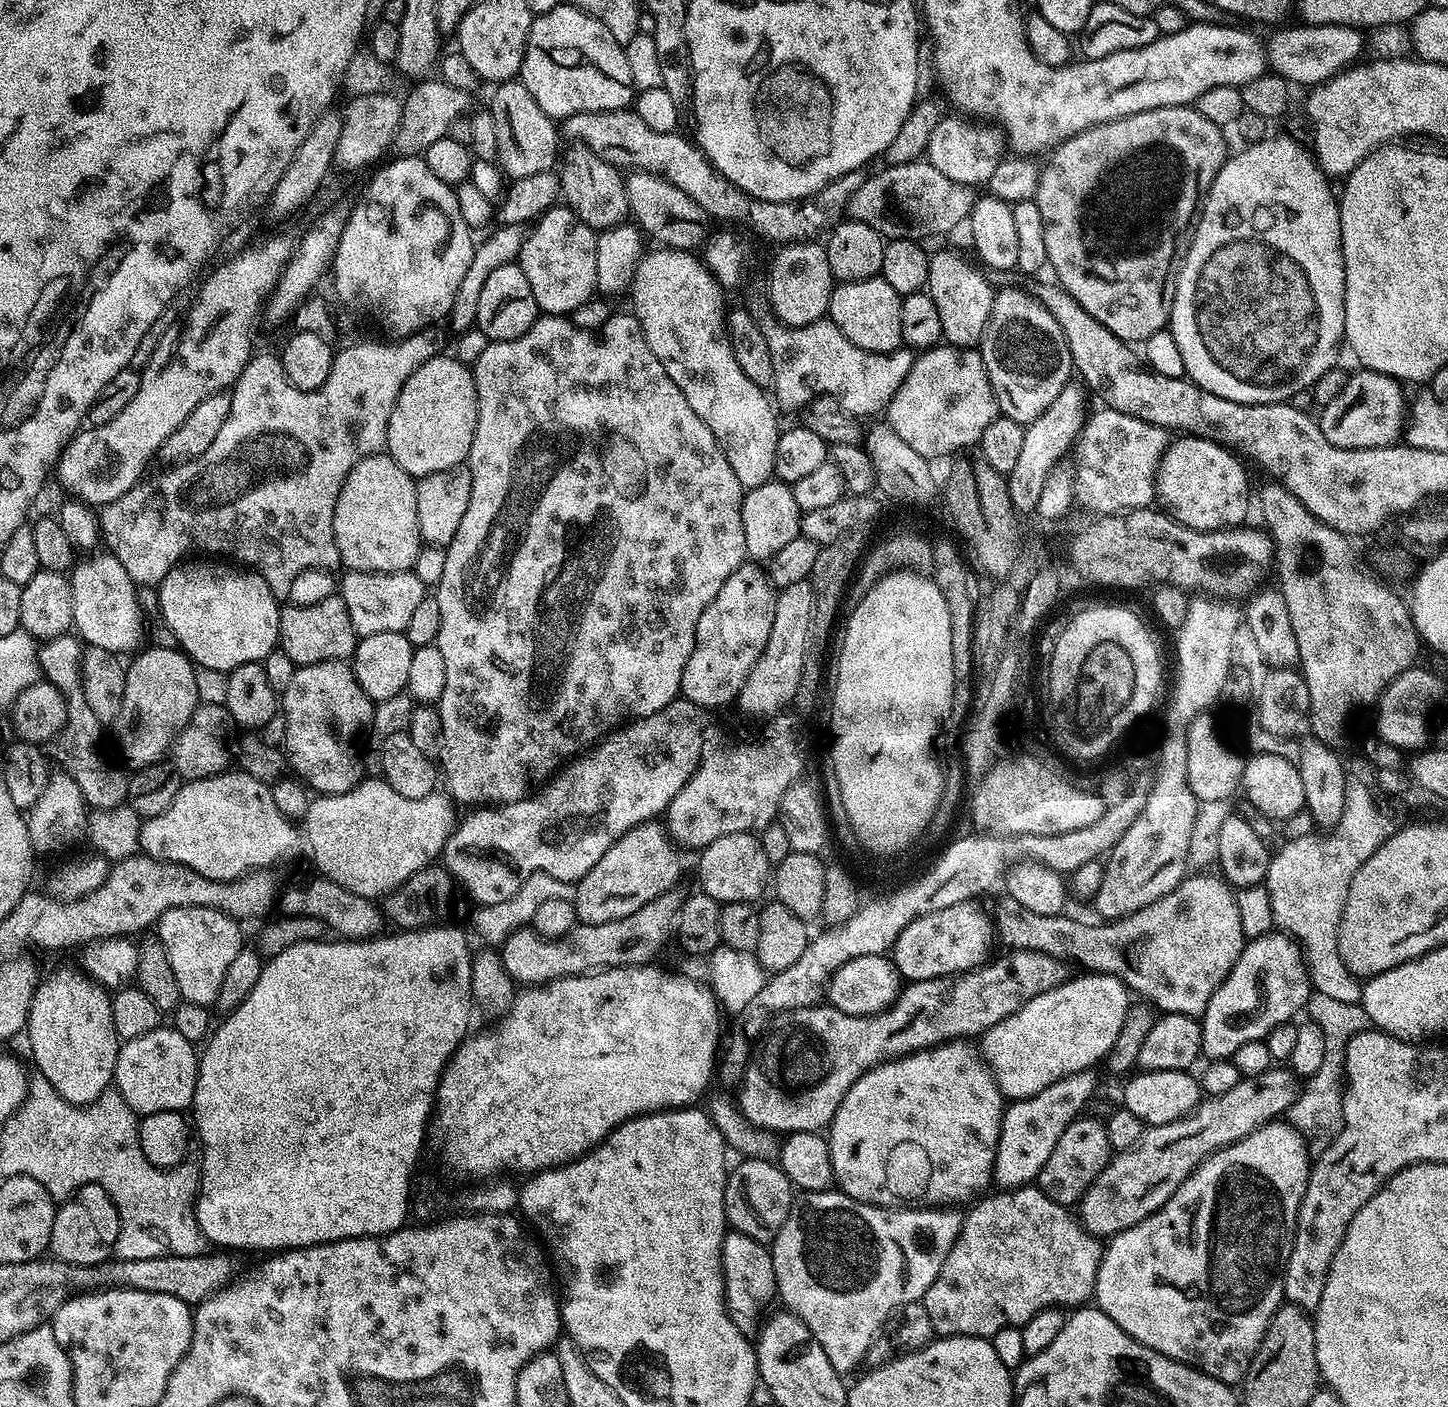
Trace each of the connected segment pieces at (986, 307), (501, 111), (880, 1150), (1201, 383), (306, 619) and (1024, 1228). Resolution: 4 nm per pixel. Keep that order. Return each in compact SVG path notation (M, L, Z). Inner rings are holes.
M940 248L928 257L926 291L930 298L934 298L934 307L938 309L938 318L942 321L942 337L954 348L976 348L986 330L986 318L990 318L994 287L983 276L985 273L973 264L952 248Z
M518 78L505 80L495 85L496 93L492 96L490 111L494 118L498 154L496 160L505 177L521 180L530 174L542 174L553 171L558 164L558 153L562 143L556 137L557 121L548 116L534 102L534 94Z
M967 1039L949 1040L937 1048L923 1048L921 1052L911 1052L908 1056L899 1056L897 1060L888 1060L871 1068L842 1098L832 1123L826 1132L828 1153L832 1159L832 1178L835 1187L863 1204L877 1204L880 1208L934 1208L937 1206L956 1206L959 1200L971 1201L977 1194L983 1193L987 1184L993 1183L992 1167L998 1150L998 1138L1002 1130L1002 1118L1006 1107L1006 1097L1001 1094L1000 1087L992 1077L992 1072L984 1062L981 1049Z
M1273 135L1273 136L1272 136L1272 137L1271 137L1271 138L1269 138L1269 139L1266 139L1266 140L1263 140L1263 141L1262 141L1262 142L1258 142L1258 143L1257 143L1257 144L1249 144L1249 145L1247 145L1247 146L1244 146L1244 147L1241 147L1241 149L1242 149L1242 150L1241 150L1241 152L1240 152L1240 153L1238 153L1238 154L1237 154L1237 156L1236 156L1236 153L1235 153L1235 154L1232 154L1232 155L1229 155L1229 157L1228 157L1228 159L1227 159L1227 160L1225 160L1225 162L1224 162L1224 165L1223 165L1223 166L1221 166L1221 168L1220 168L1220 169L1219 169L1219 170L1218 170L1218 174L1217 174L1217 175L1216 175L1216 177L1215 177L1215 178L1214 178L1214 182L1213 182L1213 183L1212 183L1212 185L1211 185L1211 186L1209 186L1209 187L1208 187L1208 188L1207 188L1207 190L1206 190L1206 195L1205 195L1205 196L1204 196L1204 197L1203 197L1203 200L1202 200L1202 207L1201 207L1201 209L1200 209L1200 215L1199 215L1199 217L1198 217L1198 219L1197 219L1197 221L1196 221L1196 230L1195 230L1195 232L1193 232L1193 234L1192 234L1192 244L1191 244L1191 245L1190 245L1190 247L1189 247L1189 248L1188 248L1188 252L1187 252L1187 254L1186 254L1186 255L1184 255L1184 265L1183 265L1183 266L1181 266L1181 268L1180 268L1180 273L1179 273L1179 274L1178 274L1178 278L1177 278L1177 279L1176 279L1176 293L1175 293L1175 294L1174 294L1174 302L1173 302L1173 303L1172 303L1172 319L1171 319L1171 321L1170 321L1170 330L1171 330L1171 332L1172 332L1172 333L1173 333L1173 334L1174 334L1174 342L1178 342L1178 350L1179 350L1179 351L1180 351L1180 353L1182 353L1182 362L1183 362L1183 363L1184 363L1184 370L1185 370L1185 373L1186 373L1186 376L1187 376L1187 379L1189 379L1189 380L1191 380L1191 381L1192 381L1192 383L1194 383L1194 384L1197 384L1197 385L1198 385L1198 387L1199 387L1199 388L1201 388L1201 389L1202 389L1202 390L1206 390L1206 391L1207 391L1207 392L1209 392L1209 393L1210 393L1210 394L1218 394L1218 398L1230 398L1230 402L1238 402L1238 403L1239 403L1239 404L1279 404L1279 403L1281 403L1281 402L1288 402L1288 401L1291 401L1291 400L1292 400L1292 399L1293 399L1293 397L1292 397L1292 395L1294 395L1294 394L1295 394L1295 392L1300 392L1300 391L1302 391L1302 390L1303 390L1303 388L1304 388L1304 391L1305 391L1305 390L1308 390L1308 389L1311 389L1311 387L1312 387L1312 385L1313 385L1313 384L1315 384L1315 383L1316 383L1316 382L1318 382L1318 380L1319 380L1319 379L1320 379L1320 378L1321 378L1321 377L1322 377L1322 374L1324 374L1324 373L1325 373L1325 372L1327 372L1327 371L1330 371L1330 369L1332 369L1332 368L1335 368L1335 367L1337 367L1337 364L1338 364L1338 360L1336 360L1336 355L1338 355L1338 354L1339 354L1339 352L1340 352L1340 344L1341 344L1341 348L1342 348L1342 341L1343 341L1343 340L1344 340L1344 255L1343 255L1343 254L1342 254L1342 230L1341 230L1341 229L1340 229L1340 206L1339 206L1339 203L1338 203L1338 196L1337 196L1337 193L1336 193L1336 192L1335 192L1335 191L1334 191L1334 192L1333 192L1333 193L1332 193L1332 188L1331 188L1331 186L1330 186L1330 185L1328 185L1328 184L1331 184L1331 183L1330 183L1330 180L1329 180L1329 177L1327 177L1327 176L1325 176L1325 175L1324 175L1324 172L1323 172L1323 170L1322 170L1322 169L1320 169L1320 166L1319 166L1319 164L1317 164L1317 163L1316 163L1316 161L1315 161L1315 159L1314 159L1314 157L1313 157L1313 155L1312 155L1312 153L1311 153L1311 151L1309 151L1309 149L1308 149L1308 148L1307 148L1307 147L1305 147L1305 145L1304 145L1304 148L1303 148L1303 146L1302 146L1302 145L1300 145L1300 144L1299 144L1299 142L1298 142L1298 141L1296 141L1296 140L1291 140L1291 138L1290 138L1290 137L1288 137L1288 136L1276 136L1276 137L1275 137L1275 136L1276 136L1276 135Z
M339 594L324 596L313 604L288 604L280 609L280 643L279 651L290 658L297 666L330 662L331 660L347 661L356 651L358 637L350 622L346 602Z
M1038 1186L1014 1188L1005 1191L1003 1194L996 1195L1000 1196L985 1195L983 1198L980 1198L985 1198L985 1200L977 1199L975 1203L971 1205L973 1208L970 1209L969 1212L966 1212L962 1230L958 1234L958 1238L954 1242L954 1246L942 1266L938 1278L934 1278L930 1290L926 1290L922 1303L926 1306L926 1314L930 1314L932 1331L937 1337L983 1336L990 1338L994 1333L1003 1328L1009 1326L1023 1326L1026 1322L1030 1322L1030 1318L1034 1318L1034 1314L1038 1314L1043 1308L1055 1308L1057 1306L1065 1306L1064 1304L1080 1306L1087 1301L1084 1300L1087 1296L1089 1299L1089 1297L1095 1293L1098 1266L1100 1265L1100 1257L1102 1255L1101 1241L1089 1236L1088 1233L1084 1231L1079 1219L1077 1219L1073 1213L1072 1216L1068 1213L1071 1211L1069 1211L1065 1205L1055 1204L1050 1198L1046 1198L1046 1194Z

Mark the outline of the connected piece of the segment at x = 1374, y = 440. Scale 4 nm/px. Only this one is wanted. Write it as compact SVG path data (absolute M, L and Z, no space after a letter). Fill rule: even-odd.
M1353 371L1342 387L1342 392L1329 404L1319 409L1318 423L1320 429L1322 434L1326 434L1326 438L1330 442L1334 442L1334 446L1342 446L1343 448L1386 448L1389 444L1397 443L1402 427L1406 422L1406 400L1404 404L1404 392L1400 389L1403 388L1401 381L1381 372L1359 371L1356 373Z

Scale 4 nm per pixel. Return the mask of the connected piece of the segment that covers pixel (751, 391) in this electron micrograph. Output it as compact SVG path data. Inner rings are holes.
M663 246L655 250L657 252L649 251L640 257L636 277L630 285L631 311L642 326L642 334L646 334L650 350L654 350L654 358L658 358L666 374L674 378L674 386L686 394L686 402L690 402L694 414L698 414L698 418L710 426L710 434L714 434L722 454L726 454L726 462L730 462L730 470L734 470L740 485L746 490L762 486L773 479L774 454L778 450L782 428L776 425L776 412L772 409L770 396L768 401L768 392L742 374L742 366L738 366L734 359L734 350L726 331L725 293L703 261L691 251Z

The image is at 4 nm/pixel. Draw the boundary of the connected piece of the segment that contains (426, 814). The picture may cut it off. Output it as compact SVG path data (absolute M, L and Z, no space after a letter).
M364 778L348 792L313 798L310 810L306 810L304 815L302 831L306 837L307 851L312 851L312 860L317 868L315 871L319 875L332 879L338 886L358 896L383 898L405 884L411 876L429 867L435 861L432 859L443 853L444 843L454 827L451 807L453 805L447 795L433 794L417 800L402 798L402 794L398 794L398 790L391 788L382 778Z

